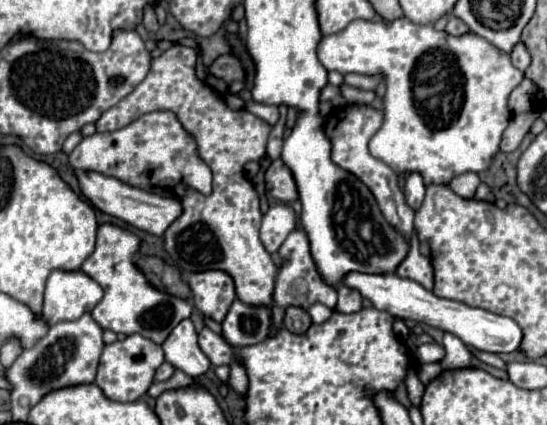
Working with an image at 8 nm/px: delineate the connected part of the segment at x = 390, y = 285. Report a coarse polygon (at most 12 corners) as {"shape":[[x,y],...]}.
{"shape":[[345,274],[377,310],[501,354],[515,320],[439,298],[397,274]]}

